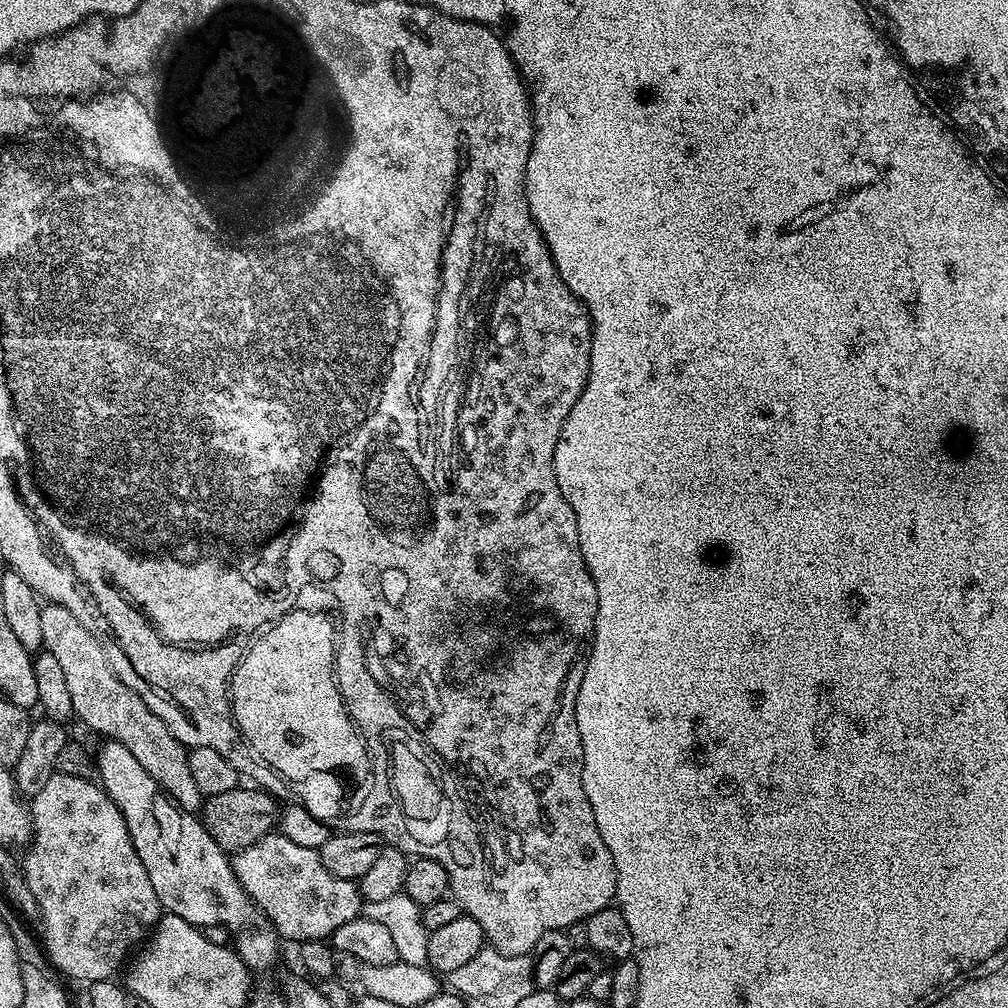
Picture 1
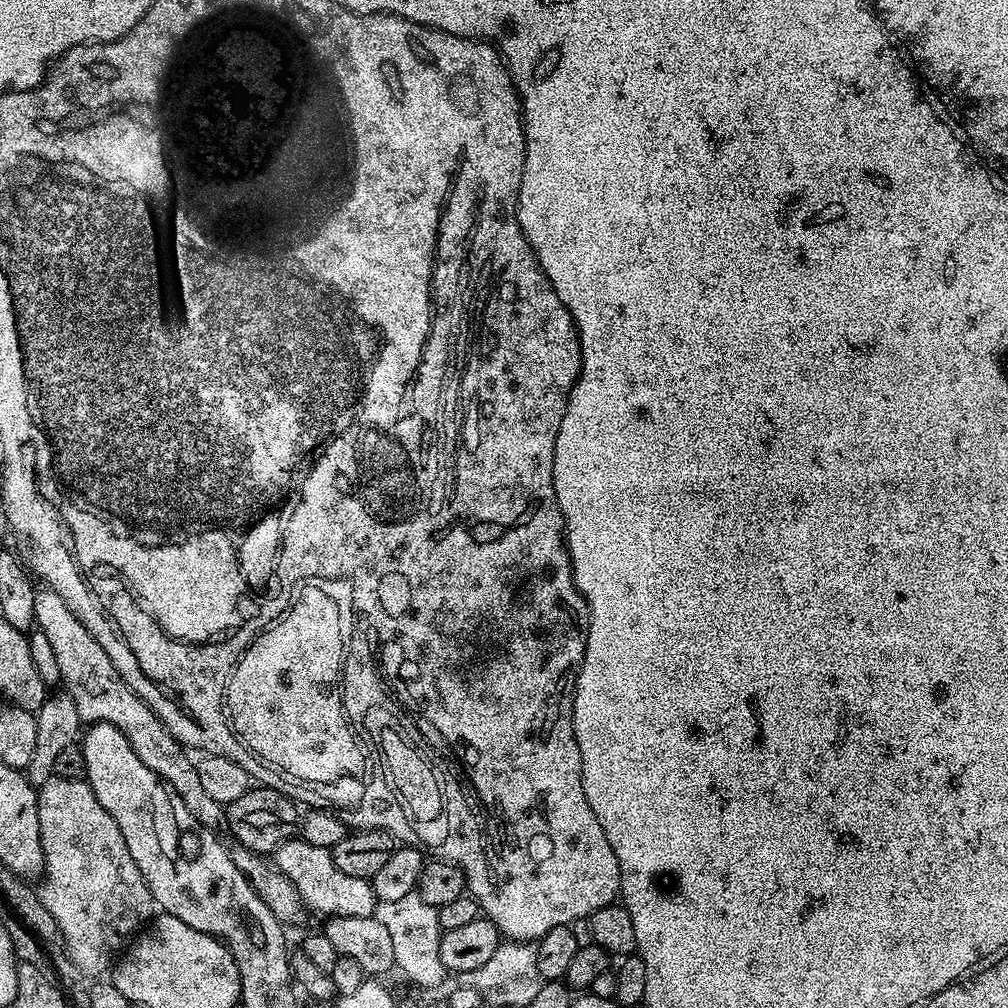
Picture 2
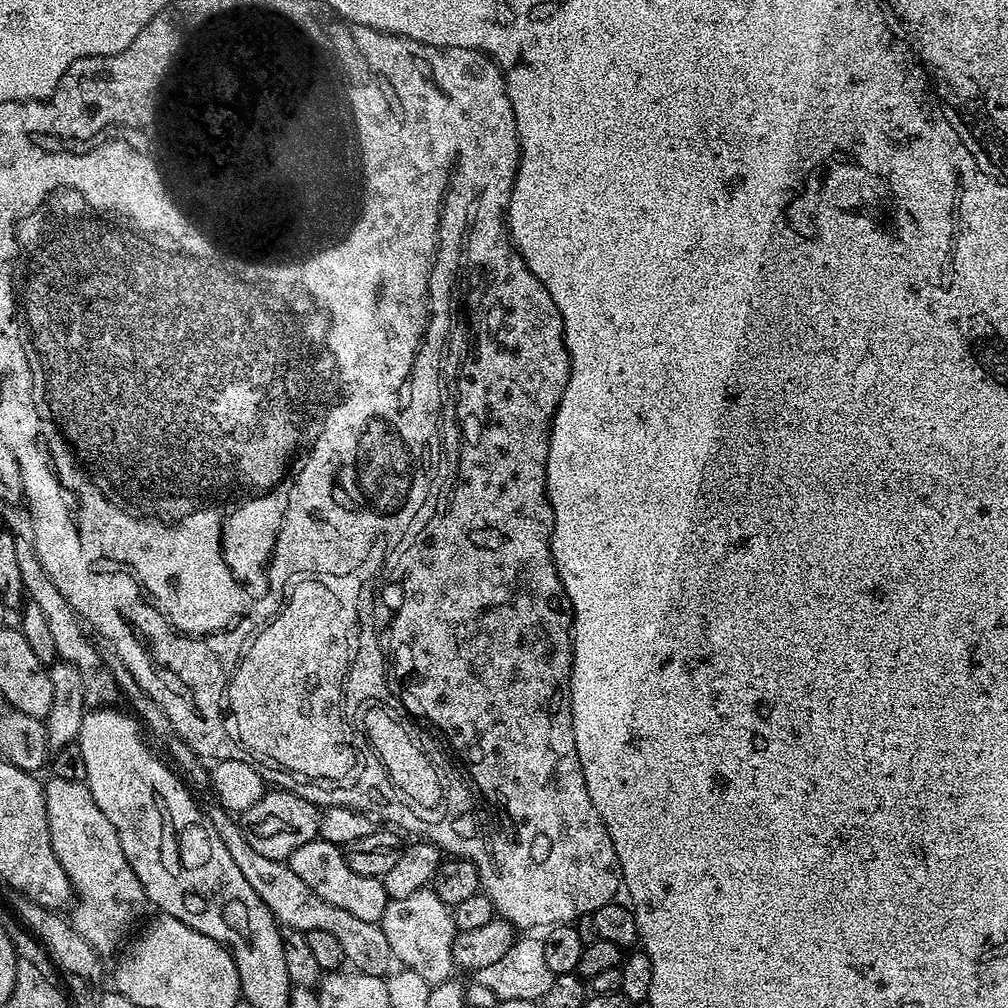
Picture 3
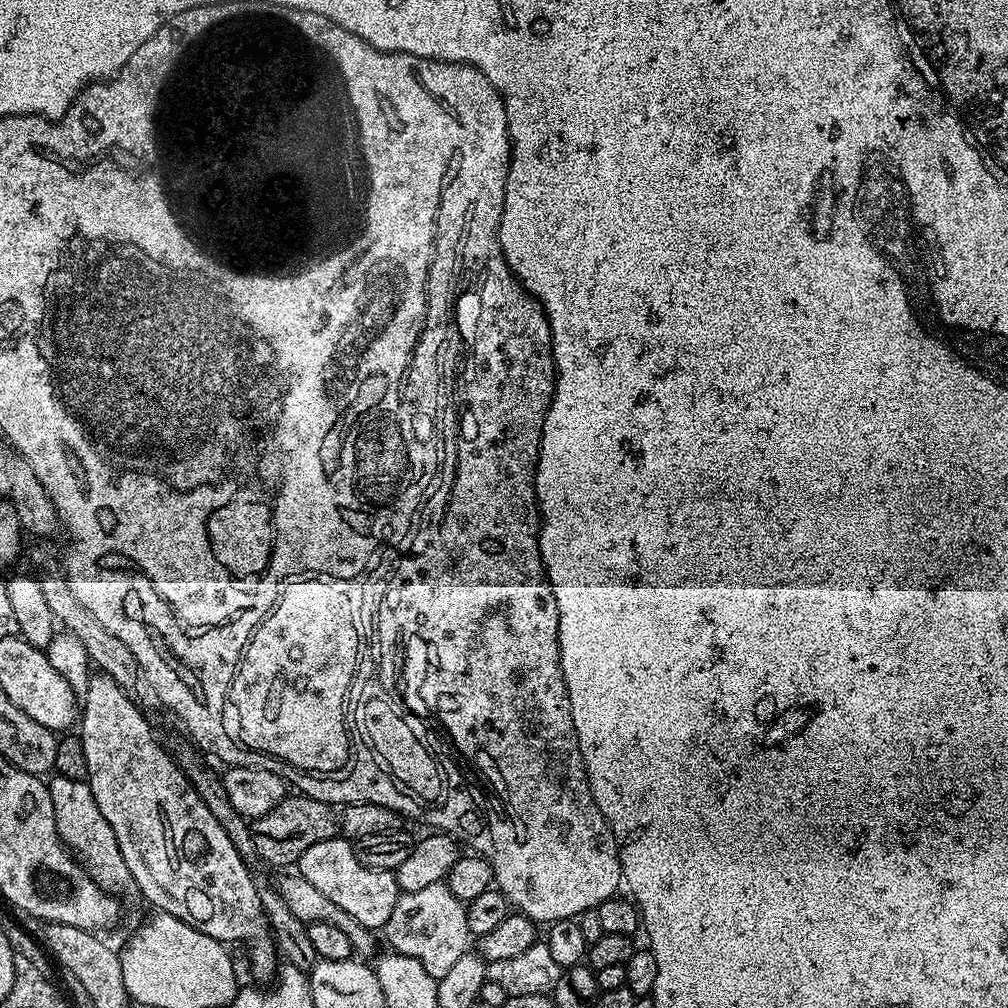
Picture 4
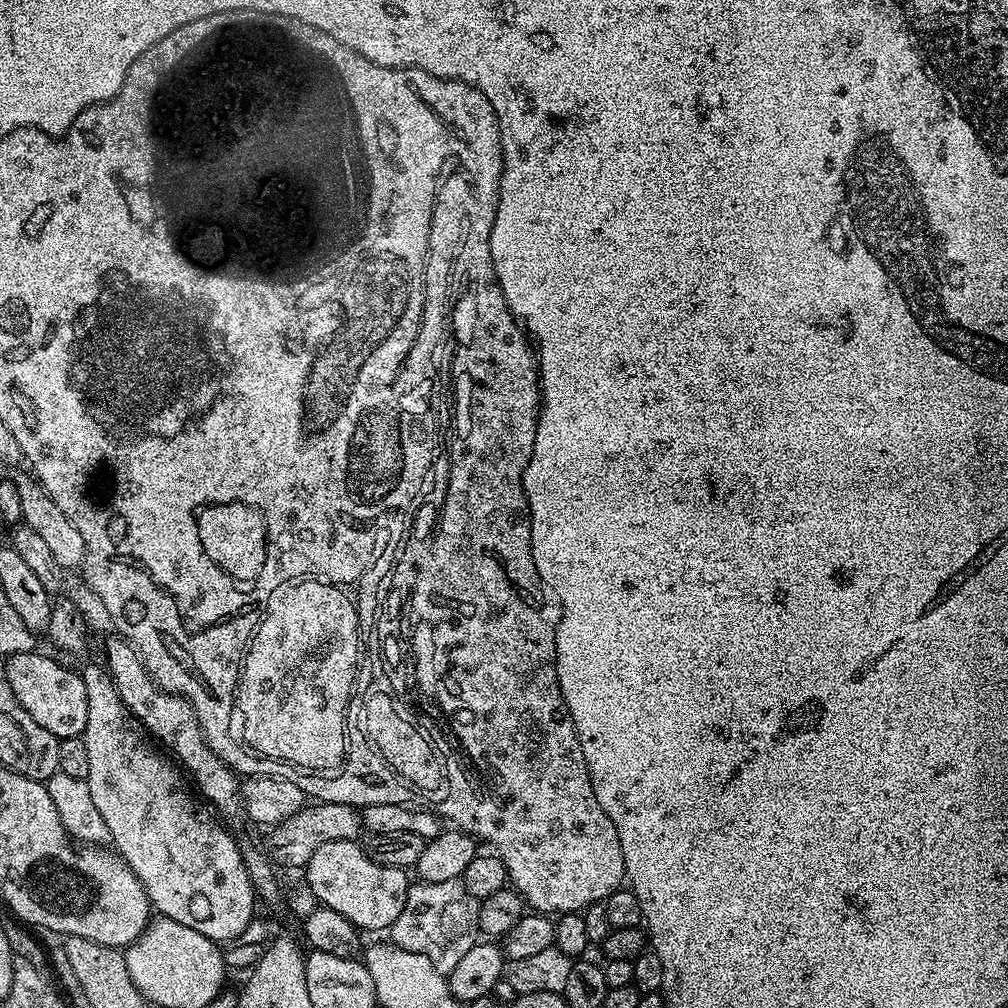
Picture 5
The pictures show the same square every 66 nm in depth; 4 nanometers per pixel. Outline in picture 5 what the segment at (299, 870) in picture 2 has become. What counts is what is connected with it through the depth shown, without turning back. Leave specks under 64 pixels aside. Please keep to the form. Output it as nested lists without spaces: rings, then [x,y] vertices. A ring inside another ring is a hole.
[[[355,840],[326,842],[326,846],[318,846],[308,859],[306,871],[308,888],[320,899],[317,901],[325,908],[338,910],[342,918],[350,918],[352,925],[365,933],[391,929],[398,914],[402,914],[402,906],[406,906],[409,873],[402,868],[374,862]]]

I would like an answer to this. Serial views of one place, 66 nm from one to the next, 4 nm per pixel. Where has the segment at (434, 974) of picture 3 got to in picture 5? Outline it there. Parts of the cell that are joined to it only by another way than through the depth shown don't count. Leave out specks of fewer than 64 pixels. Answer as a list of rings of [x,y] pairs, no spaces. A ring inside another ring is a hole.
[[[460,880],[450,882],[416,882],[406,894],[406,906],[390,929],[391,943],[414,954],[426,954],[434,967],[445,974],[464,957],[470,946],[478,943],[480,930],[480,901]]]

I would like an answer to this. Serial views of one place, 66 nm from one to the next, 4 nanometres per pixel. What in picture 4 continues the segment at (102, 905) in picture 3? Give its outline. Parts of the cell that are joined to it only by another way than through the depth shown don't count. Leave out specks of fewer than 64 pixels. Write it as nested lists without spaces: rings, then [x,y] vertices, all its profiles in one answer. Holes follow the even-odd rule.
[[[53,775],[47,785],[50,790],[50,802],[54,802],[54,822],[60,841],[67,846],[77,861],[83,864],[101,888],[116,894],[133,891],[132,875],[126,866],[126,858],[122,858],[122,850],[118,850],[118,838],[114,838],[110,822],[106,822],[102,810],[98,810],[98,802],[94,802],[94,794],[88,781]]]

